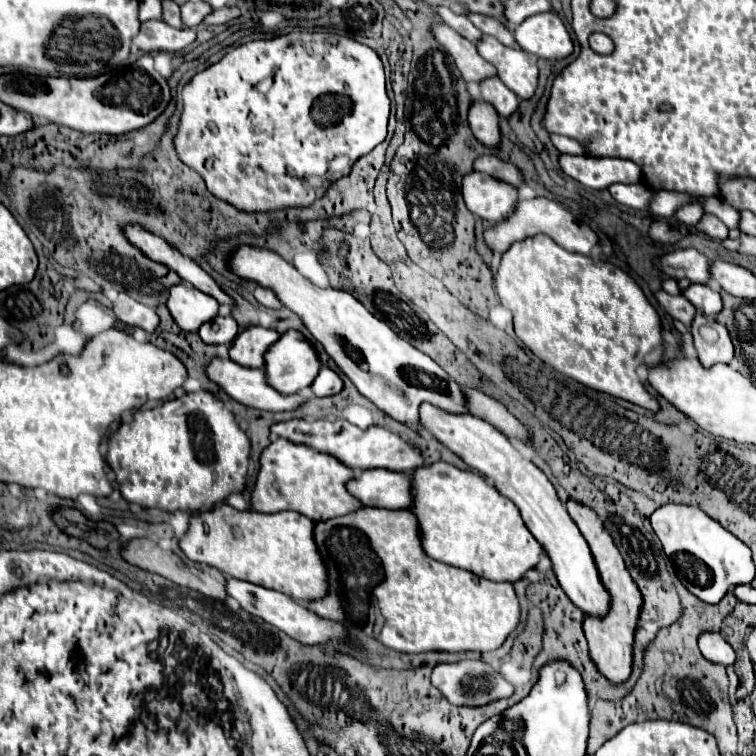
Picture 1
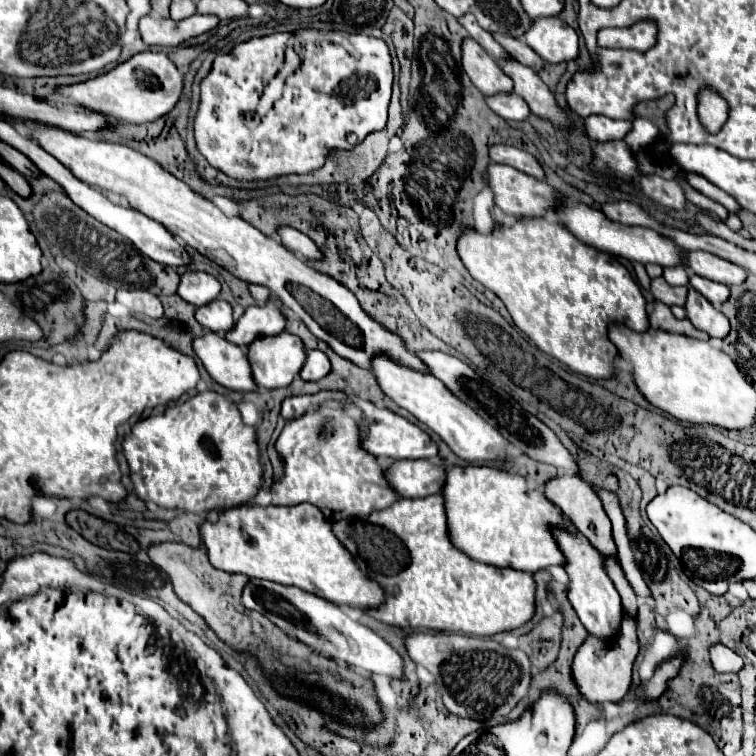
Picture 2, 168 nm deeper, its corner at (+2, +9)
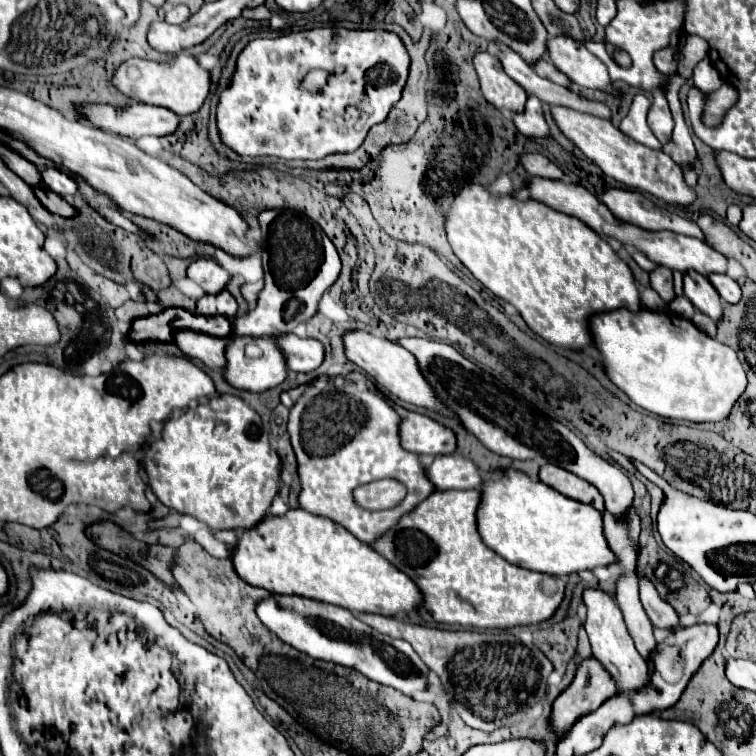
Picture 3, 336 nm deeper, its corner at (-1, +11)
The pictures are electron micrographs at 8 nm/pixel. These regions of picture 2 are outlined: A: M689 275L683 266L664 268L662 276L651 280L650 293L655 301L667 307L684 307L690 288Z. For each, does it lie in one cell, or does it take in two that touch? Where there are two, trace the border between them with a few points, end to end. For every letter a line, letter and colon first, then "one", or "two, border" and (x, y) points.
A: two, border (662, 275), (671, 285), (687, 285)

